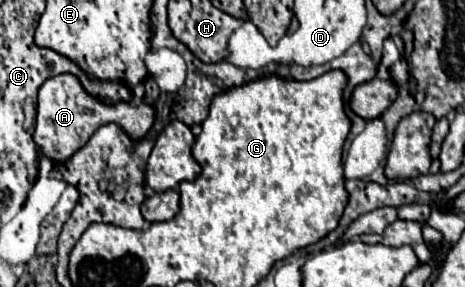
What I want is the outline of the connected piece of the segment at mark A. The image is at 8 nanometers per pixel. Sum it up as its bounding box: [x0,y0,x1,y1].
[35,74,155,164]

